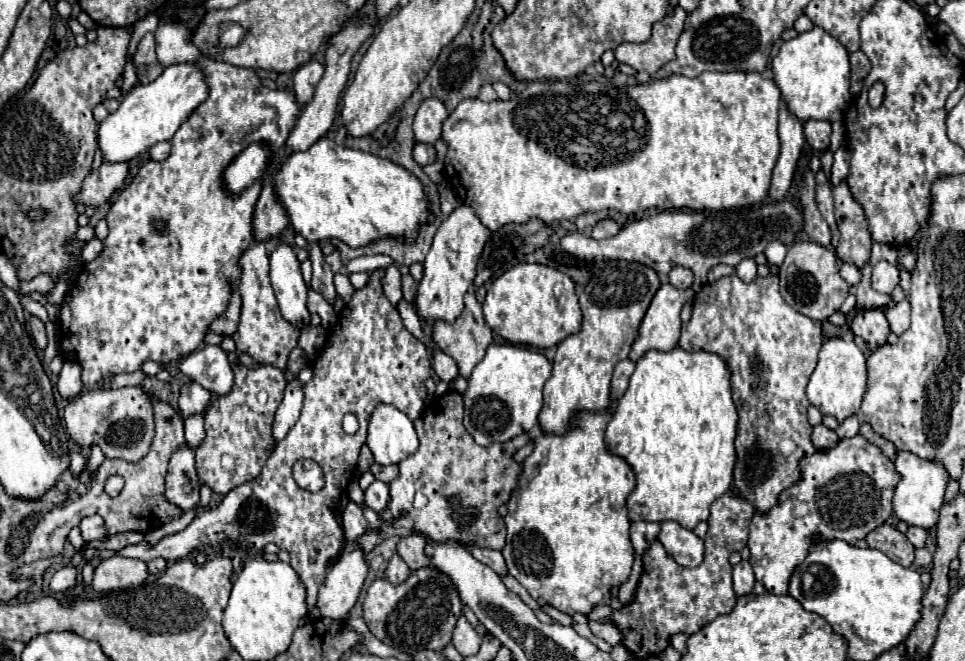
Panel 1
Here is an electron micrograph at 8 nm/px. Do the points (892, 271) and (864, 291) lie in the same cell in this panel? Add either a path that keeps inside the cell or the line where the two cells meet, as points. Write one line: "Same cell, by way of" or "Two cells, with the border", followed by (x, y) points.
Two cells, with the border (873, 266), (871, 278), (872, 288), (876, 290), (876, 292), (891, 295)

